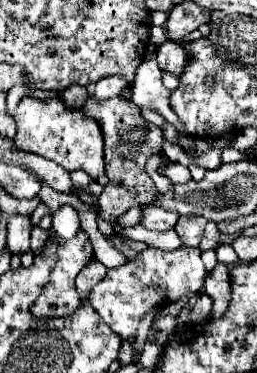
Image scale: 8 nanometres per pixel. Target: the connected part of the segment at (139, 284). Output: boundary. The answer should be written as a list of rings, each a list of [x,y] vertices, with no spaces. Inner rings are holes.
[[[182,245],[176,251],[158,251],[154,247],[146,247],[138,253],[136,261],[132,259],[116,269],[108,269],[106,277],[88,293],[88,303],[118,337],[136,337],[138,325],[148,311],[162,303],[180,301],[182,297],[196,293],[204,285],[204,275],[206,271],[198,247]]]

